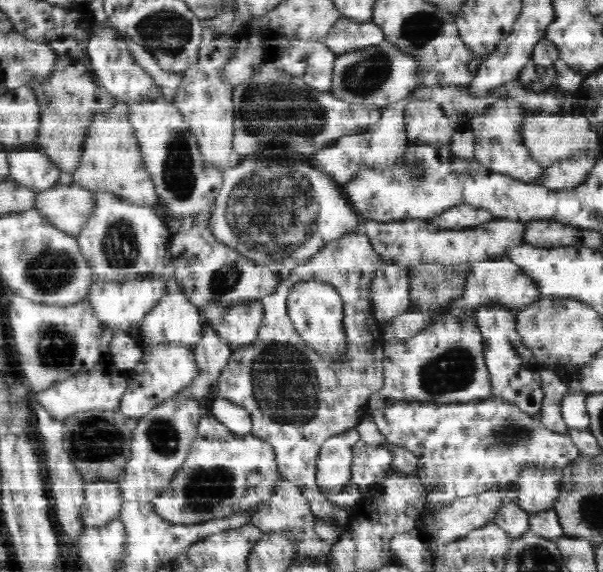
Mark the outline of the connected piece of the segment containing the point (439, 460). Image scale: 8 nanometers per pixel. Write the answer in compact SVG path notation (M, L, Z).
M499 398L464 404L396 402L379 410L369 409L367 416L377 423L378 431L383 434L386 443L404 446L417 457L416 475L425 489L424 512L437 510L437 506L453 502L455 498L481 494L494 490L497 486L506 490L512 486L518 471L526 463L541 467L559 466L564 469L583 455L568 436L547 430L534 416L521 412L517 406Z

